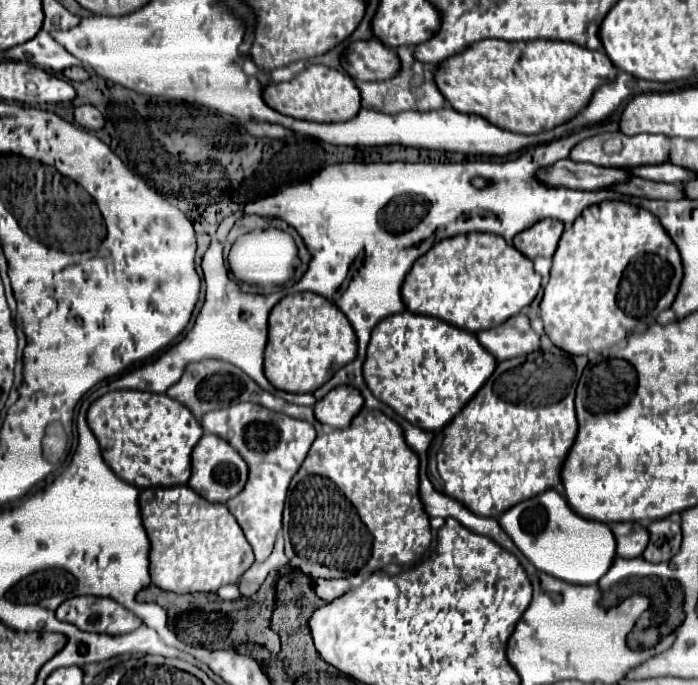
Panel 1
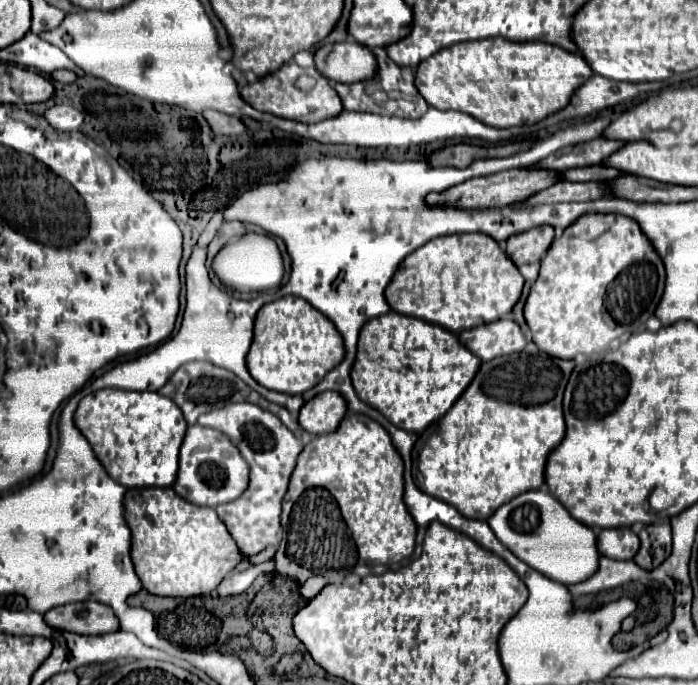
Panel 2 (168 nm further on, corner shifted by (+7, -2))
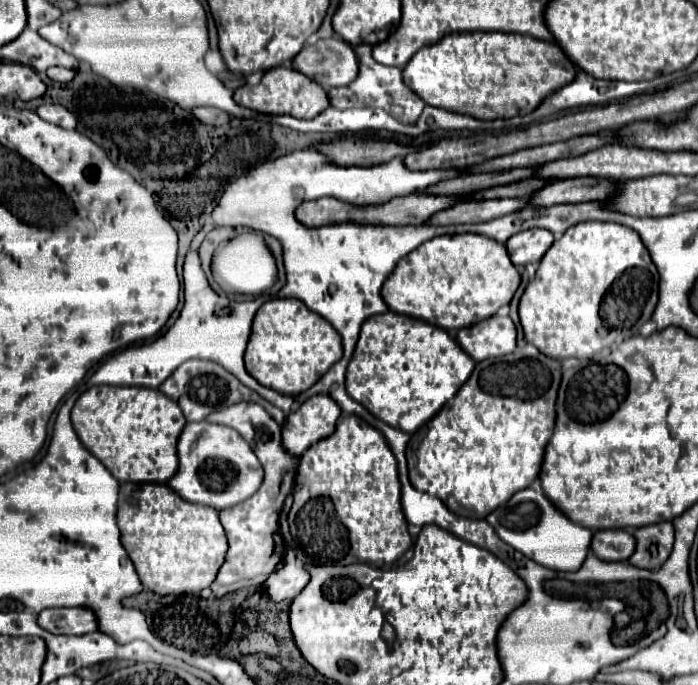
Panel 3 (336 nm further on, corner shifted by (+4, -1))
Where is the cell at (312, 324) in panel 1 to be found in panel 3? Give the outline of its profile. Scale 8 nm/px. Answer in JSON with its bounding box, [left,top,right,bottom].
[245,298,341,396]

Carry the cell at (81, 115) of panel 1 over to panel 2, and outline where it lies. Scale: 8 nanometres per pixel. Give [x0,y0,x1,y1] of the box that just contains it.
[44,105,84,131]

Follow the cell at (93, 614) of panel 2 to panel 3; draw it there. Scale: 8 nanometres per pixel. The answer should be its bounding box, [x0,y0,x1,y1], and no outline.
[37,608,97,634]

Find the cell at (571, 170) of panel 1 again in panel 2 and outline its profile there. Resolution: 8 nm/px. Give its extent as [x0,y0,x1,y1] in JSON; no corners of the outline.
[426,167,558,207]

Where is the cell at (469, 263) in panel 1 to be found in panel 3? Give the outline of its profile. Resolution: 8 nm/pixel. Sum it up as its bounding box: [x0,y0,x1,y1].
[381,234,521,330]

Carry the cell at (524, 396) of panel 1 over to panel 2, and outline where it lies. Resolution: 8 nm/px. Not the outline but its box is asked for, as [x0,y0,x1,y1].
[416,351,574,521]

